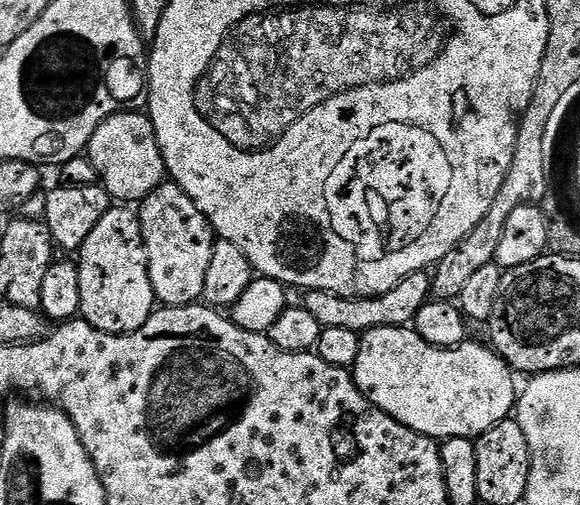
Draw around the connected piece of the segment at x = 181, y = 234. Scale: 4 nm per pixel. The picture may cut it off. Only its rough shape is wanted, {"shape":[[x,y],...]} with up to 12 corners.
{"shape":[[165,183],[139,202],[150,283],[164,307],[197,304],[212,225]]}

